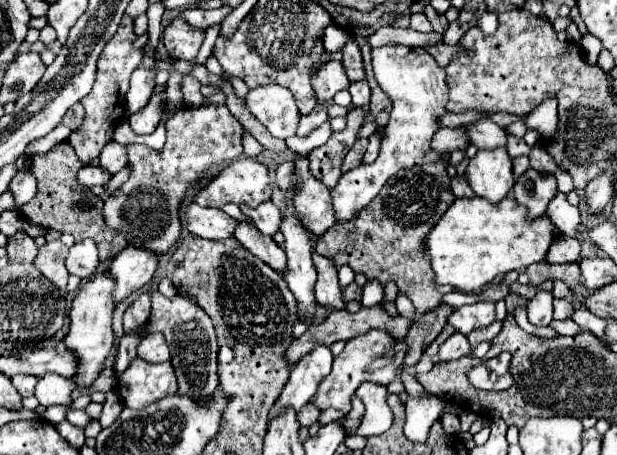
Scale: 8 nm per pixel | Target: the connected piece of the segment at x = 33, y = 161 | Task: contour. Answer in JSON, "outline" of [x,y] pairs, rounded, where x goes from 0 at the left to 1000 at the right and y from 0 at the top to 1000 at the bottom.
{"outline":[[[97,314],[88,319],[71,341],[52,341],[49,345],[49,376],[55,380],[62,398],[62,424],[52,442],[32,455],[36,473],[49,481],[58,495],[68,495],[71,503],[88,503],[94,512],[113,512],[123,530],[133,530],[139,521],[152,525],[159,538],[162,578],[175,578],[185,560],[198,552],[198,543],[207,538],[204,521],[194,508],[182,508],[182,499],[172,495],[165,455],[169,442],[152,429],[139,407],[126,402],[126,376],[136,367],[136,358],[123,345],[117,319]]]}

